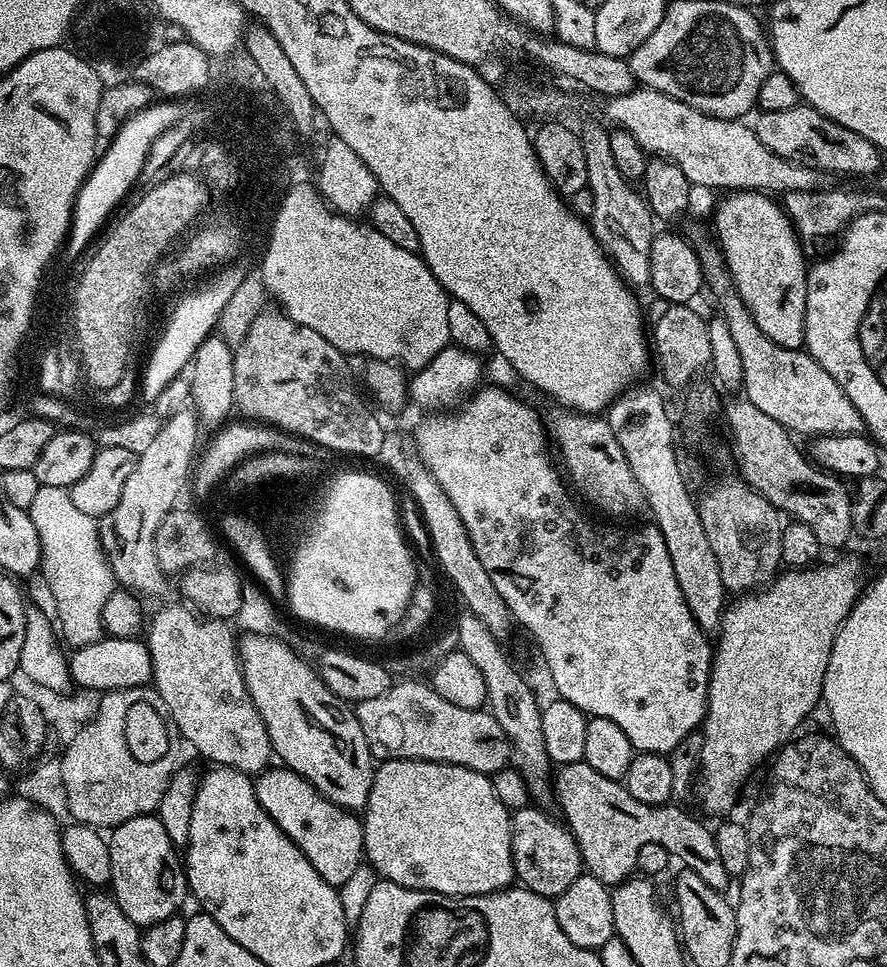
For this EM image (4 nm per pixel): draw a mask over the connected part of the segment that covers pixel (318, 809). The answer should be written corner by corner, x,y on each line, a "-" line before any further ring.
283,766
267,767
255,777
254,783
256,797
262,810
266,810
266,814
270,814
270,818
274,818
276,825
295,842
298,850
302,850
302,854
306,854
310,866
314,866
314,870
318,870
318,874
327,884
339,886
354,875
354,870
358,870
365,859
364,826
361,817
355,811
339,808
334,802
327,800
306,778
302,778
294,770

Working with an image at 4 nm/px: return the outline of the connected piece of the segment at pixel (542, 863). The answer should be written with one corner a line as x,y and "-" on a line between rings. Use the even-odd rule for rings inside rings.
540,806
517,808
512,817
512,861
516,867
516,880
531,892
555,898
582,874
580,847
572,833
559,819
547,816

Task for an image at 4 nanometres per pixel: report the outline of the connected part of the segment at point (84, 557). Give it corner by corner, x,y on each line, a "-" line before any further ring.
40,486
38,495
34,498
30,509
30,515
34,526
38,530
38,538
40,539
40,559
42,561
42,573
44,572
44,580
48,583
48,588
52,591
52,596
56,599
56,612
60,615
60,624
58,620
58,632
62,637
65,645
72,644
73,649
81,648
87,644
92,644
95,640
101,639
105,635
104,631
104,607
110,598
110,594
115,592
118,585
116,583
116,576
112,572
111,565
108,564
108,557
104,551
104,547
100,545
100,530
98,527
97,517
90,514
82,514
82,510
78,510
78,506
74,506
72,501
72,494
69,489
59,488
58,486

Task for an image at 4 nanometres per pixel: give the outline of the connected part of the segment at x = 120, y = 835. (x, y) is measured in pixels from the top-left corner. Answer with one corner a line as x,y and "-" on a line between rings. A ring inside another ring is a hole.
159,815
130,818
116,825
107,837
107,844
112,871
110,892
130,922
143,930
181,911
184,899
190,896
188,874
181,853
170,842
170,834
166,834

